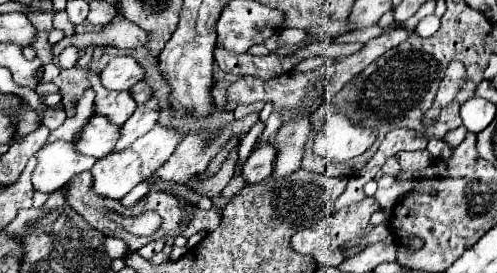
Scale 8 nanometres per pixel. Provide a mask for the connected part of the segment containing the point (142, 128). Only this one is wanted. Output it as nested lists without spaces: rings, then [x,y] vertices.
[[[151,98],[151,100],[147,100],[147,104],[137,106],[133,116],[123,124],[123,128],[119,132],[119,140],[111,152],[121,152],[121,150],[129,148],[129,144],[133,144],[137,138],[147,134],[157,124],[157,116],[159,116],[157,100]]]

